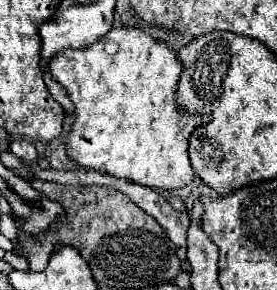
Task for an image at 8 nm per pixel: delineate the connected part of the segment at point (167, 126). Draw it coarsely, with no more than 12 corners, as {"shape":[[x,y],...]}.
{"shape":[[111,28],[53,56],[83,168],[167,192],[203,118],[175,52]]}

